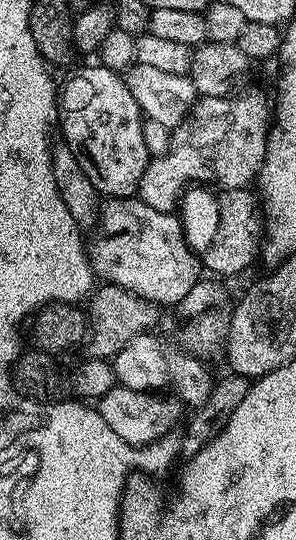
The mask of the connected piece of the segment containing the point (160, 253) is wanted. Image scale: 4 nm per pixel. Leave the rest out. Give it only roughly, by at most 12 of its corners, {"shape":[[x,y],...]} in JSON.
{"shape":[[110,198],[87,243],[97,279],[179,307],[202,277],[181,219]]}

